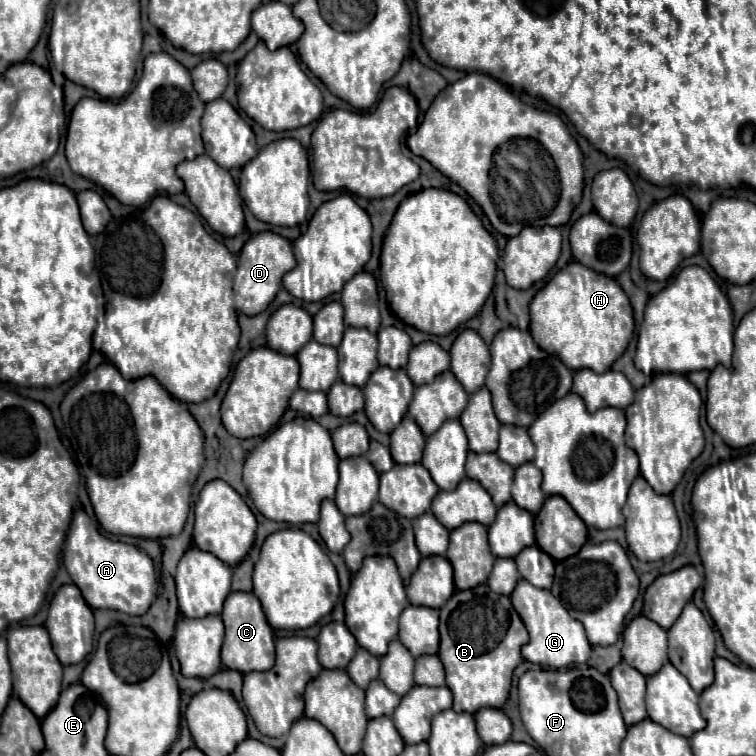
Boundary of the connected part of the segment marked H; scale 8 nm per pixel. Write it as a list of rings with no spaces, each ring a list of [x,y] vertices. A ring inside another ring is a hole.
[[[569,262],[559,270],[531,300],[529,332],[539,348],[547,354],[559,356],[569,370],[591,368],[593,372],[605,372],[625,352],[633,330],[633,310],[623,288],[609,276]]]

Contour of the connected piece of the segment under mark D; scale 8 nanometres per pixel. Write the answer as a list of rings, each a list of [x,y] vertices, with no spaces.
[[[269,230],[251,236],[239,254],[237,272],[233,278],[233,294],[235,294],[237,312],[255,316],[255,314],[267,310],[267,306],[273,302],[275,294],[281,288],[283,274],[289,272],[293,266],[295,266],[295,258],[293,258],[289,240],[285,240],[283,236],[269,232]]]

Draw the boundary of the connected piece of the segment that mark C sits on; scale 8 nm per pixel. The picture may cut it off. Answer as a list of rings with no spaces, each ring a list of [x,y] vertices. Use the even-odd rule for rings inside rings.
[[[231,592],[225,600],[223,608],[223,622],[225,622],[225,642],[221,648],[221,662],[225,668],[237,670],[241,674],[253,670],[269,670],[275,662],[275,638],[273,630],[263,616],[263,608],[253,592]]]

